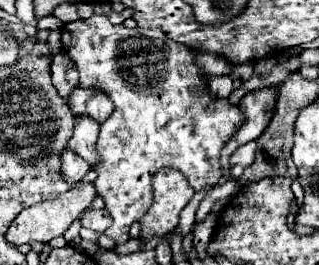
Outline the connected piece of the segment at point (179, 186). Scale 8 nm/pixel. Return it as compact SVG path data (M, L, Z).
M161 169L153 175L153 203L145 217L141 219L141 239L153 235L165 235L173 231L179 223L181 209L191 201L193 187L187 183L187 177L175 169Z

